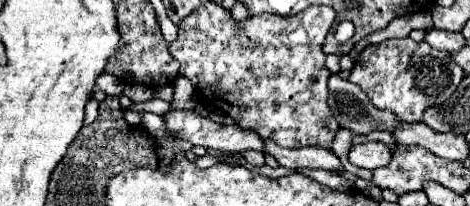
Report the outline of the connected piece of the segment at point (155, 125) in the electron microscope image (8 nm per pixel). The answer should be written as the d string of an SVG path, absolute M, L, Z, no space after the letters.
M142 112L142 126L148 128L148 132L150 132L154 138L172 138L172 140L176 140L174 134L168 134L166 124L164 124L162 120L164 120L164 116L150 114L150 112Z

